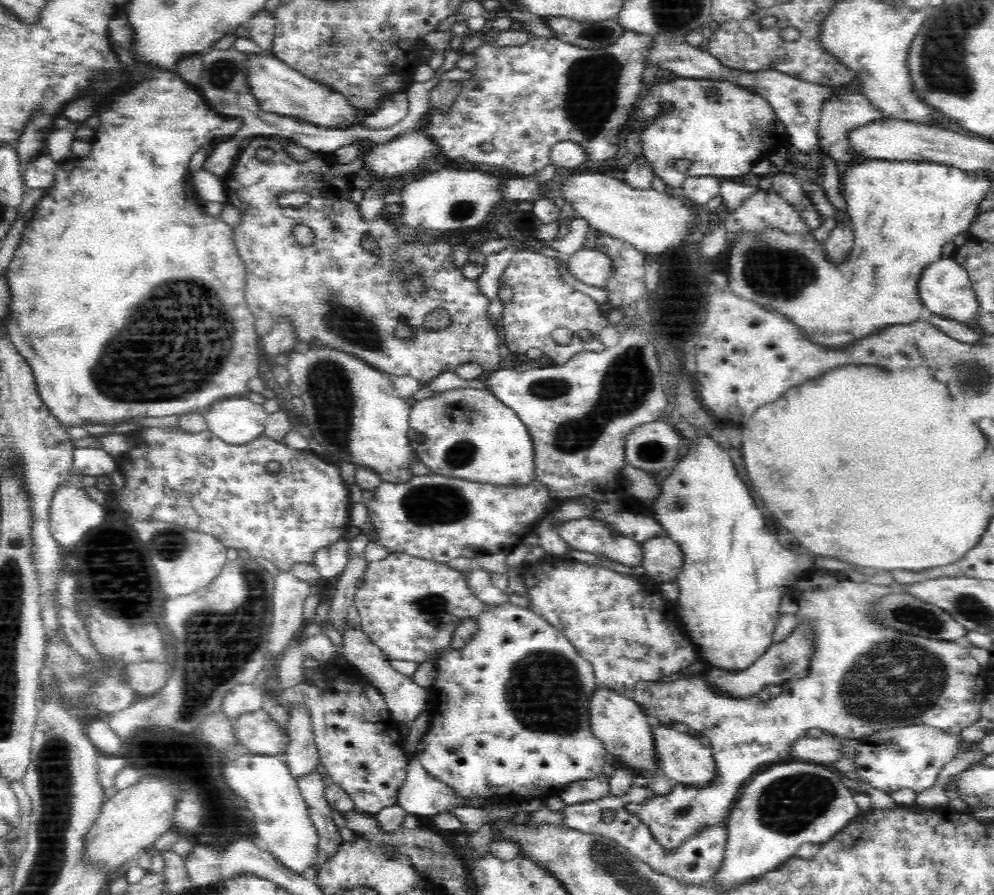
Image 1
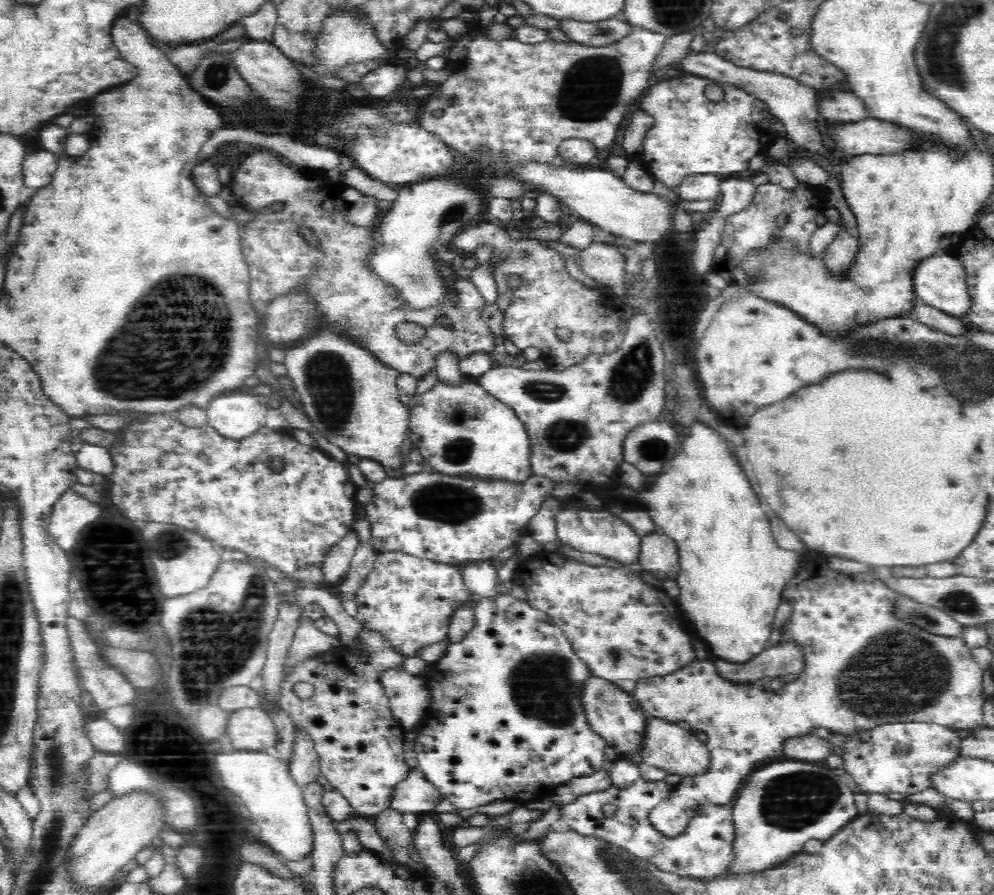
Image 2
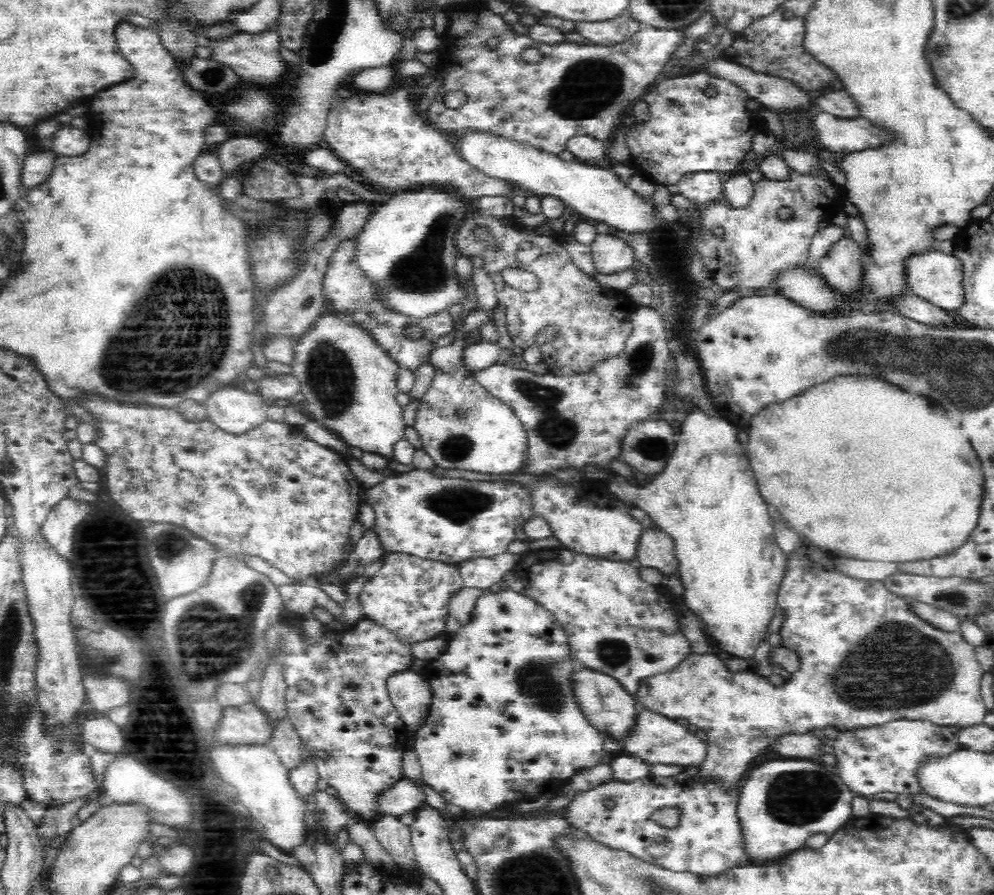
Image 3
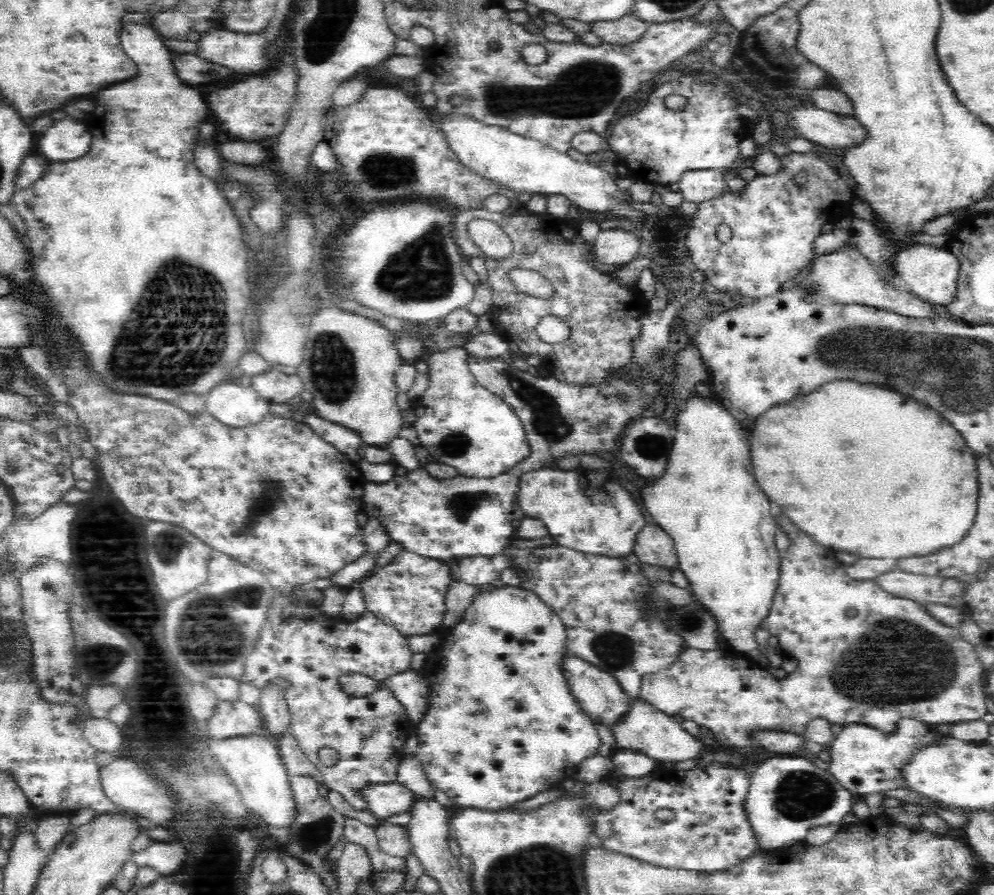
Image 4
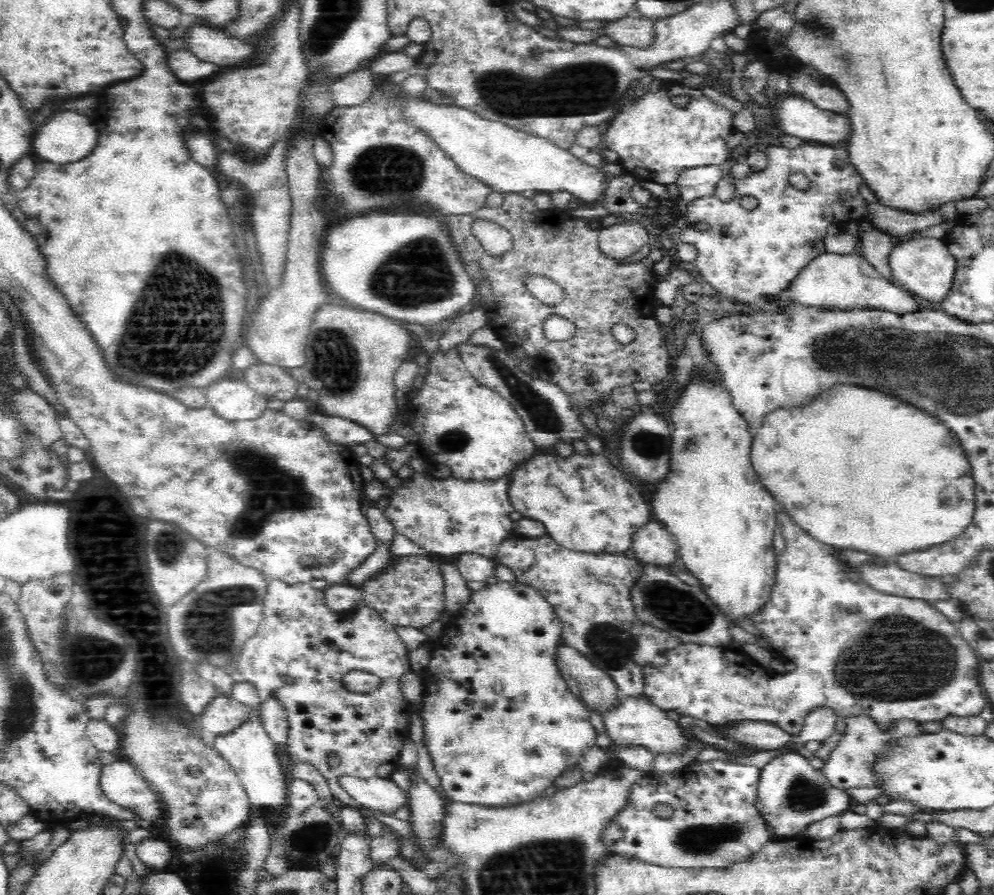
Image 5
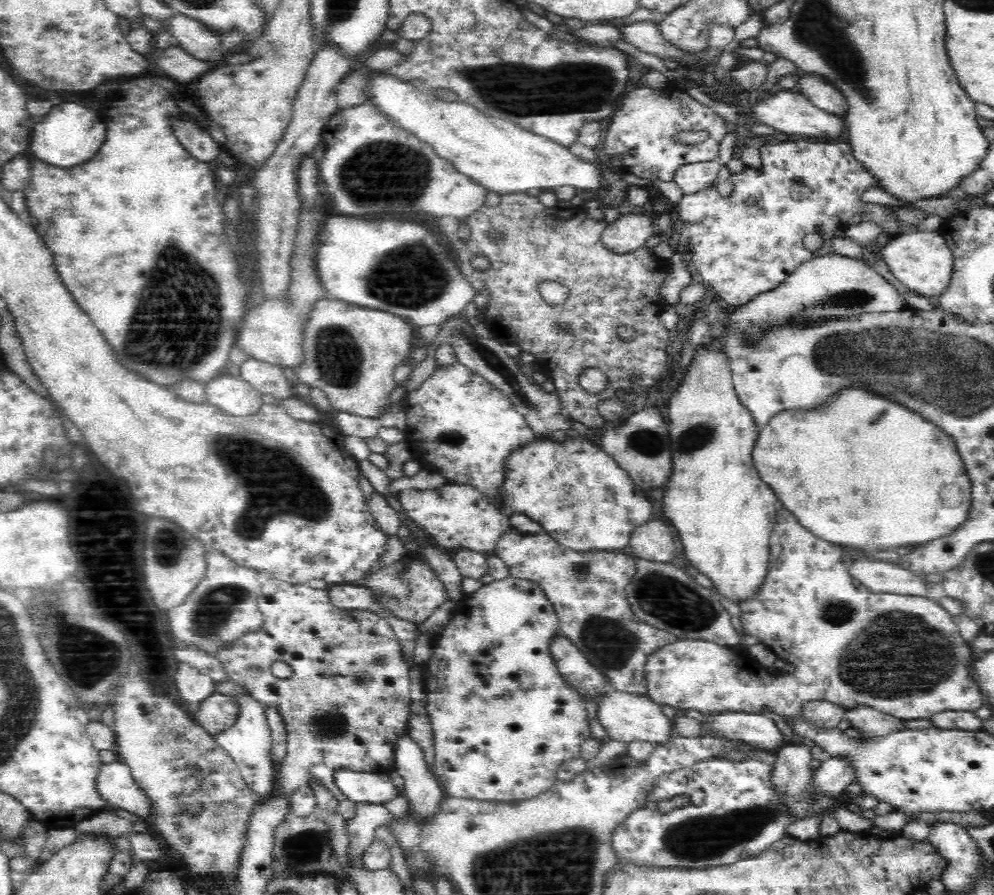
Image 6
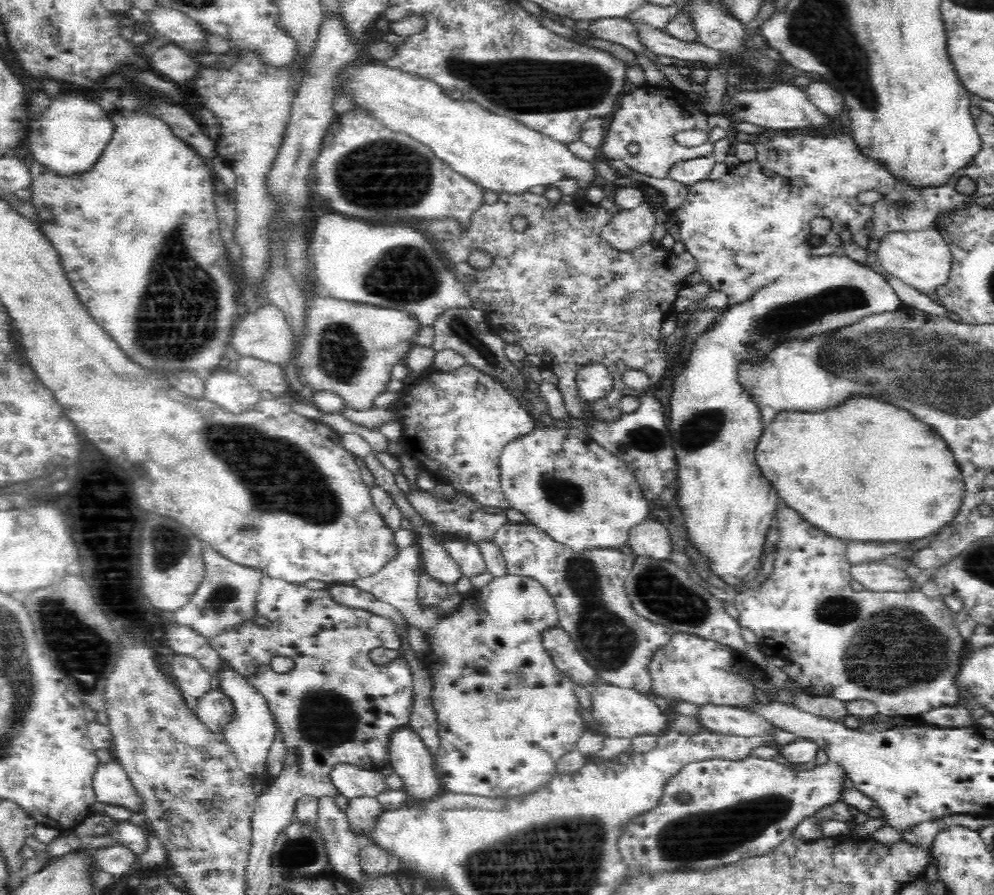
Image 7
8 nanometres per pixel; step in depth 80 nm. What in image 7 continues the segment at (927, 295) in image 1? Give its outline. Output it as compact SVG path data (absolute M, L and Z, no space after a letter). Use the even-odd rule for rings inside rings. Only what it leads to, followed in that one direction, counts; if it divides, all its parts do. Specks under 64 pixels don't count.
M935 226L926 230L887 234L881 239L877 256L885 272L899 278L908 287L916 288L929 296L933 296L936 289L943 287L951 275L953 254Z

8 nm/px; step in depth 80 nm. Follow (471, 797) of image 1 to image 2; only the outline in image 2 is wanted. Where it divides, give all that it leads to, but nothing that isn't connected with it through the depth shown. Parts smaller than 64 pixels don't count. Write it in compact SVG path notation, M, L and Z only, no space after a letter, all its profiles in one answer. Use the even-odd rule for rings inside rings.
M417 767L411 768L408 776L395 788L391 807L402 813L414 813L419 817L434 815L439 802L444 802L444 793L430 782Z

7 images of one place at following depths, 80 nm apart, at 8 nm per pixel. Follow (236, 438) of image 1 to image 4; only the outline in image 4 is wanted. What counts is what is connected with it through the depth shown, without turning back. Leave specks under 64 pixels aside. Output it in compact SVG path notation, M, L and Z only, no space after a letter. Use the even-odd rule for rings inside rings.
M220 383L206 396L206 410L217 423L243 430L259 423L268 413L271 402L262 398L253 387L235 383Z

